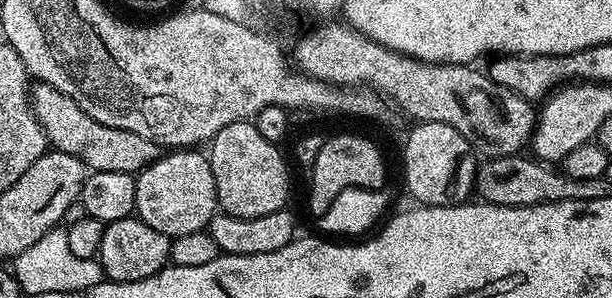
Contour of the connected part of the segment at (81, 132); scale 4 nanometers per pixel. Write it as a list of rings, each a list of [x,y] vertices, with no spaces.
[[[36,82],[29,94],[31,108],[43,126],[48,144],[56,151],[76,155],[91,171],[135,175],[155,162],[161,154],[156,143],[145,137],[137,137],[137,133],[129,133],[129,129],[113,129],[109,125],[101,125],[101,121],[93,121],[93,117],[89,117],[89,113],[85,113],[81,105],[73,101],[73,97],[53,89],[48,83]]]

